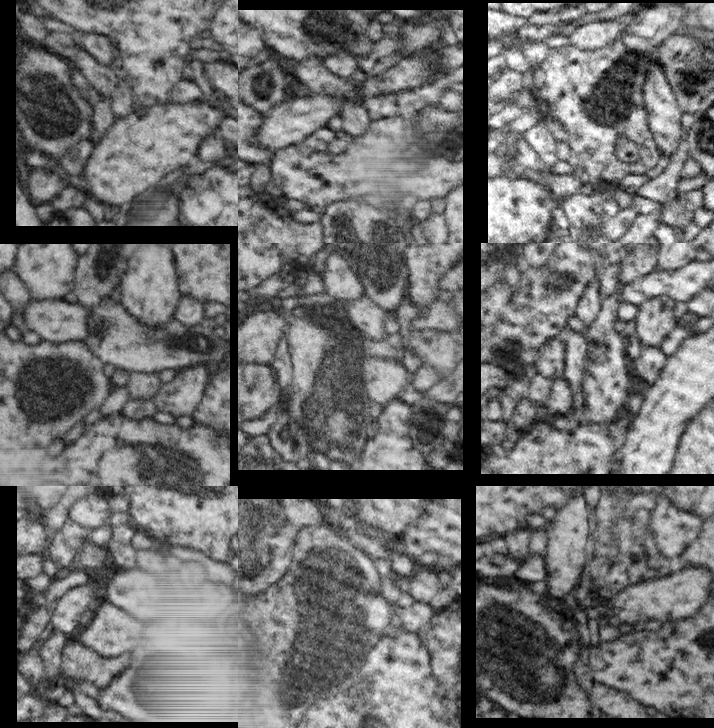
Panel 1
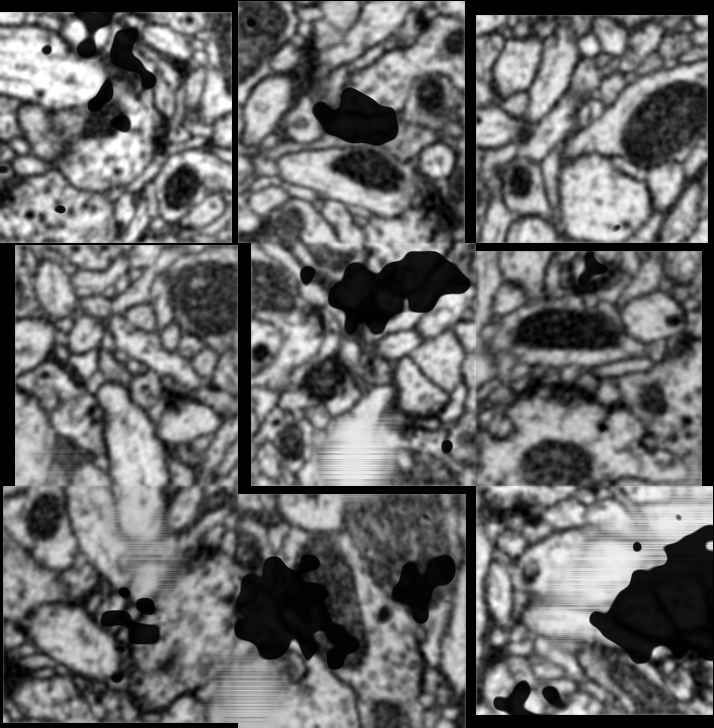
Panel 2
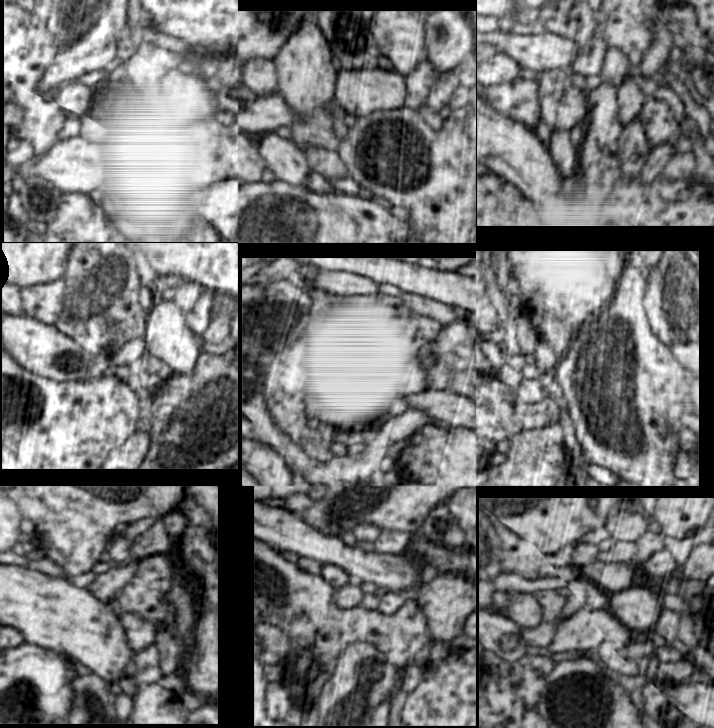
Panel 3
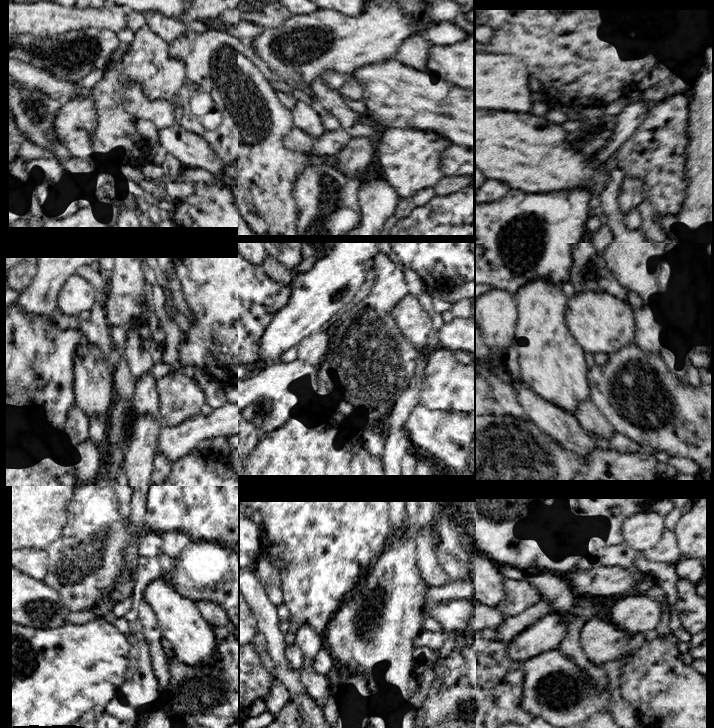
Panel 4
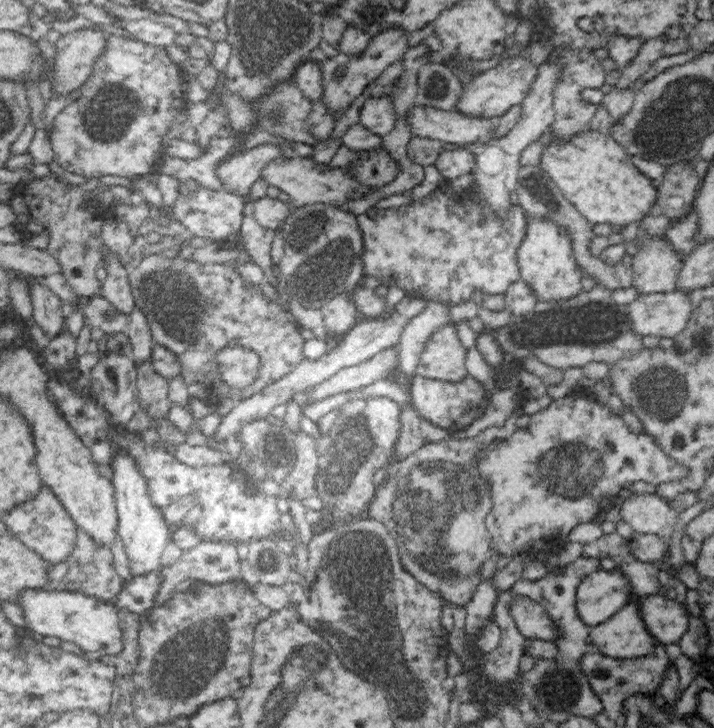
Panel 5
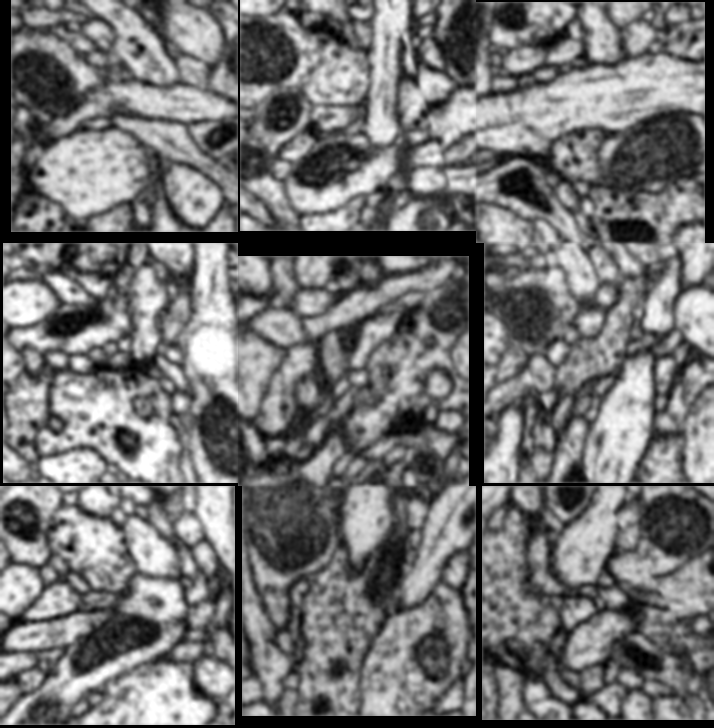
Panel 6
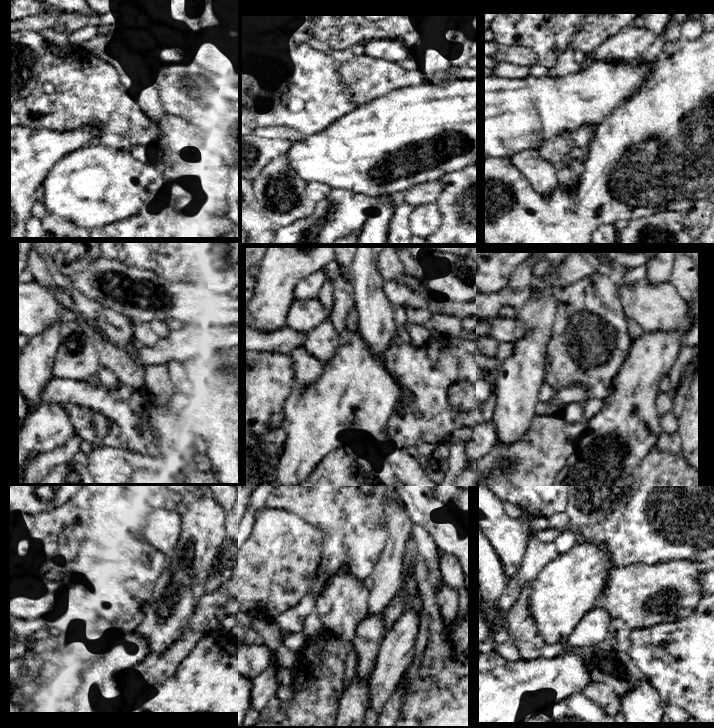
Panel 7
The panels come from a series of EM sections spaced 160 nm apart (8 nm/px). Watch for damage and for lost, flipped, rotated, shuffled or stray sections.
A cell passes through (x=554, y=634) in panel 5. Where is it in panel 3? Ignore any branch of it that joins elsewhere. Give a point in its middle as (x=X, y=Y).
(x=528, y=613)

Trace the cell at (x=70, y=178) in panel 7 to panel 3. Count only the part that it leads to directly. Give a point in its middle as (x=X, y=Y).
(x=53, y=614)

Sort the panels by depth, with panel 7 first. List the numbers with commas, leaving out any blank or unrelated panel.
7, 6, 2, 5, 1, 3, 4

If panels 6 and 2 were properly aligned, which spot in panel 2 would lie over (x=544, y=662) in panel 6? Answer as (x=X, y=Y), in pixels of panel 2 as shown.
(x=155, y=681)

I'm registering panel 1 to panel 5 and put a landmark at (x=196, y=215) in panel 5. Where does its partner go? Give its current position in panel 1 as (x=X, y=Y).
(x=529, y=218)

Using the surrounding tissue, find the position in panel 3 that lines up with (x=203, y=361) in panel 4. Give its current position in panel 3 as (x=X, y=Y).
(x=696, y=88)

